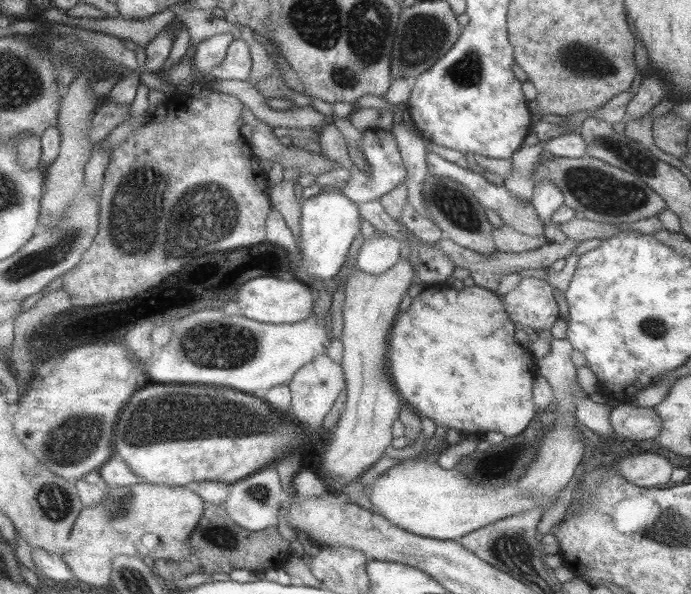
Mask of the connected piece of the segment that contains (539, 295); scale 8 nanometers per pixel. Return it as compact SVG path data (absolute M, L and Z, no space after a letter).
M521 279L517 287L504 295L504 306L513 322L534 330L553 330L562 316L551 285L544 279Z

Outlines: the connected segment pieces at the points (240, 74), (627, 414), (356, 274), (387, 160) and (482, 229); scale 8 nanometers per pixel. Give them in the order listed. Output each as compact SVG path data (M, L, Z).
M234 39L228 47L225 59L209 72L208 77L222 80L243 80L252 68L251 51L245 39Z
M621 402L611 410L612 429L624 440L655 439L662 430L662 419L651 408Z
M401 257L401 260L398 260L396 264L392 265L392 268L385 270L382 274L368 274L361 270L354 270L348 279L341 336L345 348L341 366L347 384L345 391L348 398L346 398L346 408L344 408L338 424L330 434L332 445L330 445L328 453L324 455L324 460L321 459L322 467L320 467L321 473L324 472L322 468L325 468L332 476L336 487L344 489L343 485L347 482L357 480L365 468L371 467L371 464L382 459L382 454L392 442L392 426L395 421L399 420L399 410L403 400L388 376L388 368L386 368L388 358L386 357L388 357L389 350L389 335L396 321L400 302L411 286L412 276L409 257Z
M370 127L363 132L361 143L358 145L359 149L366 156L366 161L370 166L372 175L352 173L349 182L342 184L335 184L337 191L342 191L352 202L357 205L363 202L370 202L384 196L393 188L396 188L406 178L407 172L404 166L404 161L401 156L399 148L396 147L392 150L395 141L390 140L390 133L382 130L380 127Z
M427 174L423 191L430 218L444 232L446 238L478 254L493 254L498 251L493 239L493 226L486 217L488 208L478 202L469 188L451 178Z

